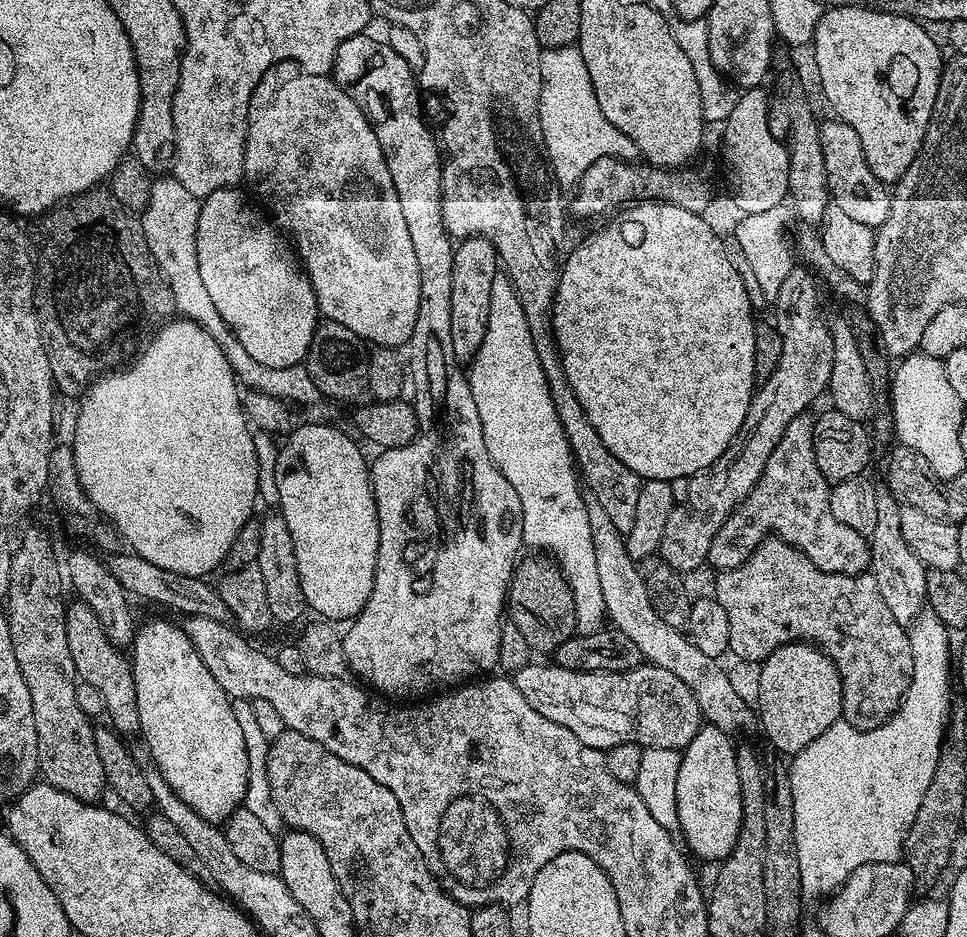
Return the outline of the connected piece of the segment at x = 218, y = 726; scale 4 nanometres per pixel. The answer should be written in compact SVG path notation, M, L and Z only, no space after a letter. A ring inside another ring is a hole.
M148 620L145 624L141 623L136 633L136 638L130 645L130 659L132 661L132 673L134 674L134 690L138 690L139 735L141 737L144 736L143 747L152 756L152 761L158 771L161 772L163 778L170 784L170 789L174 790L178 798L186 802L190 809L196 811L202 818L208 819L212 824L219 825L221 822L227 821L228 817L243 805L246 782L248 781L246 742L242 738L242 730L238 727L238 718L234 718L232 697L226 694L226 690L222 690L222 686L218 686L218 682L212 677L210 670L206 670L206 662L202 662L194 642L190 642L190 638L179 623L171 624L168 620Z

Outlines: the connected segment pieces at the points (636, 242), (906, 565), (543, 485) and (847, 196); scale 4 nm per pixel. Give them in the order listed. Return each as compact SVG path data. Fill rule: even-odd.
M636 202L621 212L624 212L621 216L613 215L613 220L605 228L586 237L569 256L567 253L560 269L558 290L552 307L552 333L556 335L556 345L566 378L574 394L578 394L578 402L582 402L582 410L586 410L586 418L590 418L590 426L598 430L598 438L602 438L606 450L610 450L618 462L630 466L630 470L634 470L634 474L644 480L683 481L705 470L724 453L742 426L758 384L754 374L754 334L757 321L752 320L754 309L742 278L726 256L725 241L704 221L705 217L701 213L682 210L682 206L663 202Z
M887 486L877 487L874 503L878 509L878 519L870 537L870 575L874 582L878 582L878 594L882 594L890 614L894 614L900 624L908 626L926 608L926 569L902 536L902 505Z
M497 274L494 290L490 290L486 338L482 338L482 346L470 362L470 383L474 402L478 402L478 418L482 418L486 450L522 502L525 545L532 550L556 552L552 554L570 586L580 624L583 629L592 629L606 611L602 585L598 583L598 566L594 563L594 542L584 492L550 390L544 392L540 388L540 392L532 392L532 388L520 388L520 376L532 376L528 368L542 369L542 362L528 364L528 352L538 358L530 326L526 326L526 314L522 314L522 302L518 302L518 294L508 277ZM508 372L516 380L516 392L508 392Z
M838 118L831 119L825 119L820 124L822 162L826 162L826 182L831 203L848 217L862 222L862 226L875 230L886 222L886 214L890 214L892 194L889 185L880 181L874 170L870 170L870 162L866 162L862 142L858 134L854 134L854 129Z

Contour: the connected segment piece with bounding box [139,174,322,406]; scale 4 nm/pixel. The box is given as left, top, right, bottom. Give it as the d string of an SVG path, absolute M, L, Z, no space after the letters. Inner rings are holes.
M164 174L153 179L150 202L139 217L146 246L150 246L150 254L154 254L154 262L158 262L160 272L174 294L176 312L181 317L193 320L195 324L202 326L202 330L206 330L206 334L210 334L210 338L218 342L222 354L226 354L230 362L237 385L272 395L283 402L290 404L296 402L298 406L320 402L322 400L320 391L314 385L314 380L310 378L307 365L299 363L288 367L266 367L254 362L254 358L246 354L242 342L238 342L238 338L228 329L226 322L222 322L222 314L218 314L214 302L210 302L210 293L202 282L202 274L198 274L200 202L201 197L190 194L190 190L186 190L186 186L182 186L182 182L178 182L175 176Z

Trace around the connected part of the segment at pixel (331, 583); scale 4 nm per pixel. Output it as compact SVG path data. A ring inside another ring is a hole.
M301 423L293 427L287 434L286 439L279 445L277 454L277 486L280 501L278 511L286 518L286 526L290 526L290 538L294 538L294 558L298 558L298 578L302 582L302 594L305 605L317 612L317 617L328 622L351 621L364 609L364 604L370 598L374 586L374 570L378 558L378 514L372 490L372 477L370 475L370 464L361 454L359 443L352 440L344 432L339 432L339 427L331 424L308 425Z

